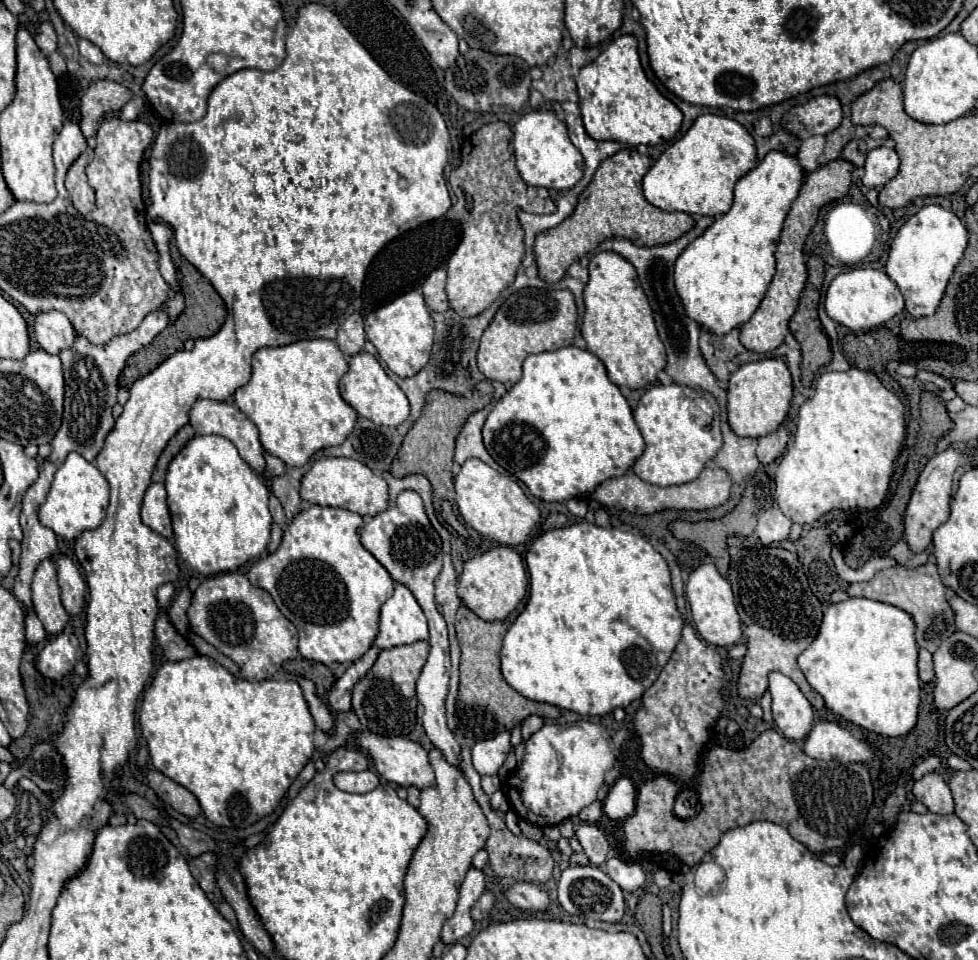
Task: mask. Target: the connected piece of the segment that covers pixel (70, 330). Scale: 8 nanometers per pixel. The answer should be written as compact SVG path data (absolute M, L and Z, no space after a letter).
M61 312L35 314L35 338L49 354L59 354L63 348L71 348L75 342L75 328Z

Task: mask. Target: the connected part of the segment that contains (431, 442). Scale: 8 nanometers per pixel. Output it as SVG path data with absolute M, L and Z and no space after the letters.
M483 380L481 384L477 384L479 388L475 388L471 398L465 396L455 396L443 390L431 390L427 394L427 402L423 408L423 414L419 420L415 420L415 424L411 426L411 430L407 432L401 450L397 452L397 458L393 460L393 476L395 478L403 478L409 474L423 474L431 480L433 484L433 502L435 508L441 510L441 502L455 500L455 490L453 490L453 454L455 454L455 436L459 436L459 428L463 428L463 420L467 420L467 416L471 412L481 410L483 406L487 406L493 400L493 386L489 380Z

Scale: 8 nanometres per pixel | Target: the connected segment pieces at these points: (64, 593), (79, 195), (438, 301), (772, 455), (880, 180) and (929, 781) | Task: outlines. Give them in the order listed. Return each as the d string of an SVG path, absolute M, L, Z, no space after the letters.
M57 554L53 558L55 566L57 566L57 582L61 586L61 600L67 608L67 612L71 616L79 614L85 602L85 580L81 578L77 566L73 564L73 560L65 554Z
M85 150L69 168L67 180L65 180L65 186L73 198L73 204L81 214L87 214L95 208L95 192L89 186L87 176L85 176L85 166L89 164L89 160L91 160L91 154L89 150Z
M437 268L435 272L429 274L429 278L423 284L423 296L427 306L433 312L445 312L449 308L447 292L445 292L445 282L447 282L447 270Z
M781 426L777 432L761 436L759 438L759 446L757 446L757 458L763 466L775 462L787 448L789 442L789 432L785 426Z
M881 146L867 154L867 174L863 176L863 184L867 188L885 186L899 172L899 156L893 148Z
M925 774L913 786L913 796L935 814L953 814L953 796L947 780L937 774Z

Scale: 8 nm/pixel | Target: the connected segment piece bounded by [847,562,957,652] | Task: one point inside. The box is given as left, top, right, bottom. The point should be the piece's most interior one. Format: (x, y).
(920, 592)

